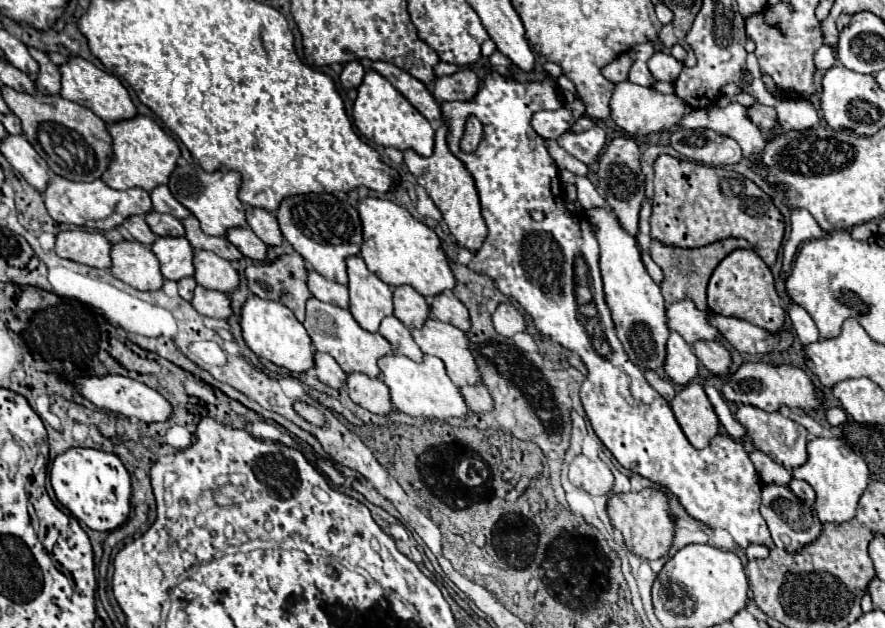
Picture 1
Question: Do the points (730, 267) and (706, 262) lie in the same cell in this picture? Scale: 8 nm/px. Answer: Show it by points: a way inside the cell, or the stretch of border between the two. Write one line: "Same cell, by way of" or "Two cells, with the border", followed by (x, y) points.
Two cells, with the border (709, 312), (707, 286), (714, 269), (732, 251), (736, 251), (736, 249), (748, 250), (751, 248)

